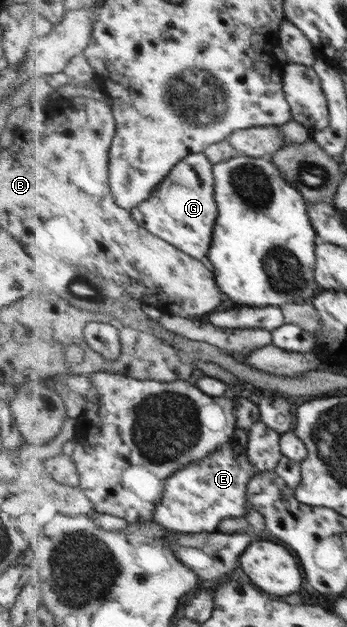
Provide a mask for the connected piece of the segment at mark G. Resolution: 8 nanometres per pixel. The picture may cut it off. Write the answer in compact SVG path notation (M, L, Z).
M204 152L190 154L154 190L154 194L132 210L132 215L143 228L155 236L179 247L183 252L210 263L210 250L219 218L215 194L214 163Z

